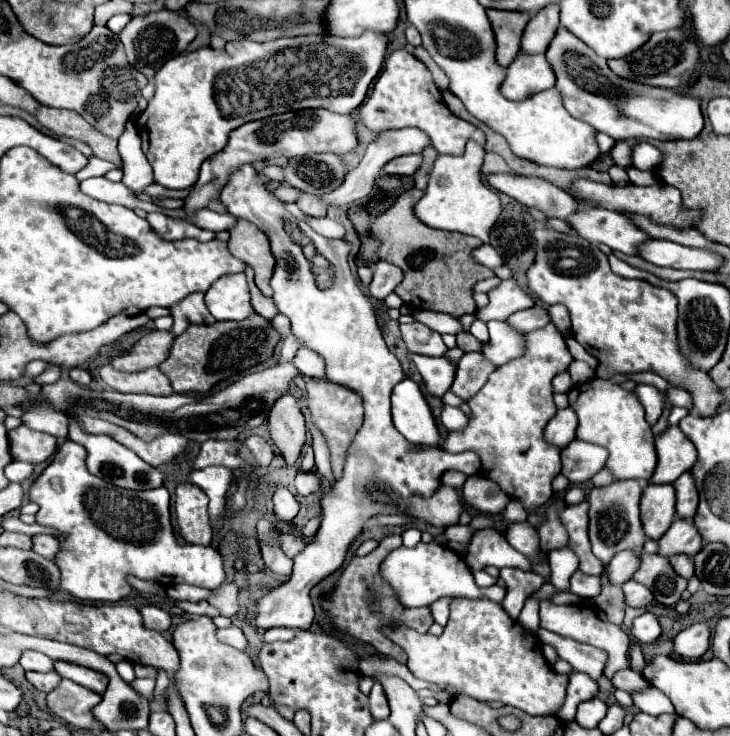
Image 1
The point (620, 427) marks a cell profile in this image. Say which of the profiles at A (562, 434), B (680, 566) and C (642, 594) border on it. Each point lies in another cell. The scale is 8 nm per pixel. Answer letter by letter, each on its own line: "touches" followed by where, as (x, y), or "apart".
A: touches (576, 418)
B: apart
C: apart

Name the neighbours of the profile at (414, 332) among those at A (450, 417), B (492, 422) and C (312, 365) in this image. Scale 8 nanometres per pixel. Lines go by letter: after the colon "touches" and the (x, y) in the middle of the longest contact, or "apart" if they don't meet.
A: apart
B: apart
C: apart

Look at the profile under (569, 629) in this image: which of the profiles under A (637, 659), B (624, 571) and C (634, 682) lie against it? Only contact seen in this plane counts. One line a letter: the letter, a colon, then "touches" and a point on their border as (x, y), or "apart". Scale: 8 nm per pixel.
A: touches (628, 659)
B: apart
C: touches (619, 669)

